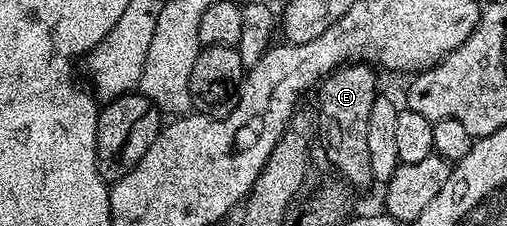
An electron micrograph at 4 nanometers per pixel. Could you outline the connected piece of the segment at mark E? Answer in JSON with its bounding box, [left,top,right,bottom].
[317,64,380,191]

